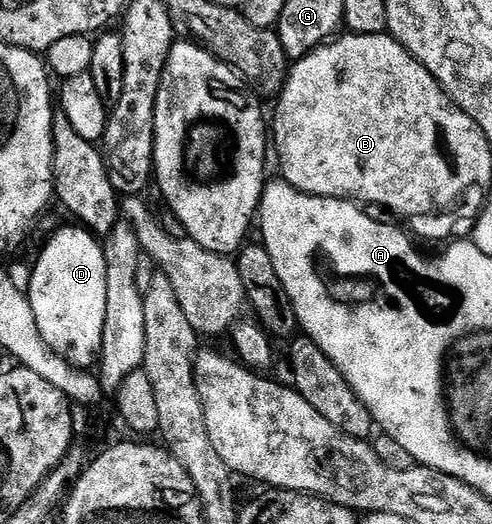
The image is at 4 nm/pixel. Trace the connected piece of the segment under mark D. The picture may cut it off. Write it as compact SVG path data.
M60 225L63 234L56 229L59 238L53 234L55 242L47 238L51 250L46 250L47 254L41 249L38 251L43 262L34 259L39 274L31 274L35 277L35 286L29 290L29 301L45 344L62 354L72 367L87 368L100 357L103 348L107 261L103 255L104 243L82 225L74 225Z

